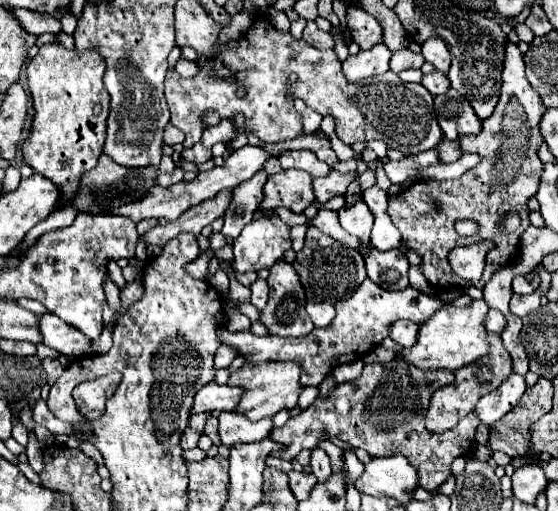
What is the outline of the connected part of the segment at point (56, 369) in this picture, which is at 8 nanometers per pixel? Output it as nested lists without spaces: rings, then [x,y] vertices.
[[[43,359],[43,369],[47,371],[49,385],[53,385],[53,383],[55,383],[55,379],[59,379],[59,377],[61,377],[61,371],[63,371],[61,363],[59,363],[59,361],[55,361],[55,359]]]

